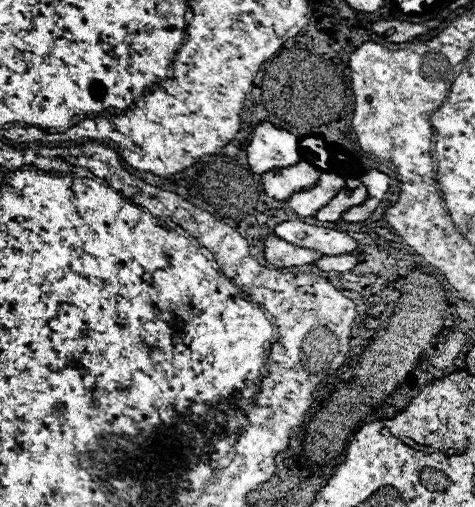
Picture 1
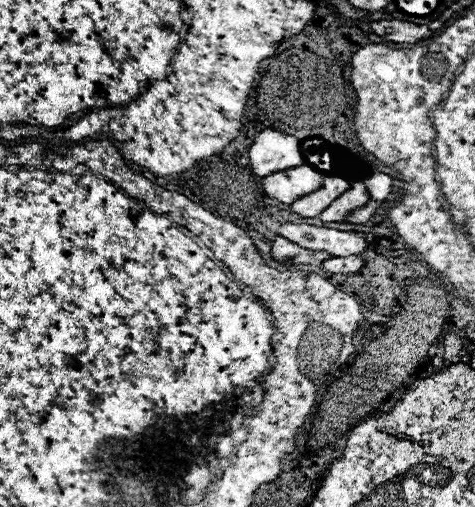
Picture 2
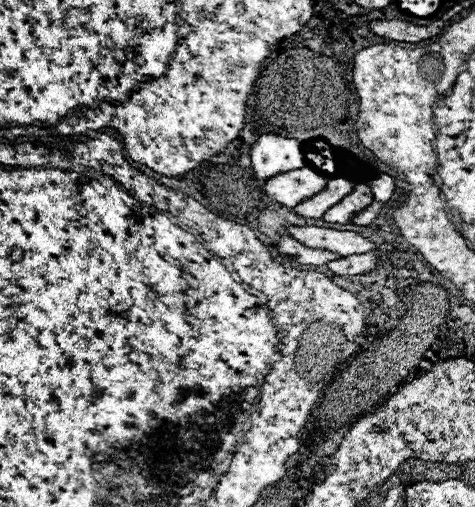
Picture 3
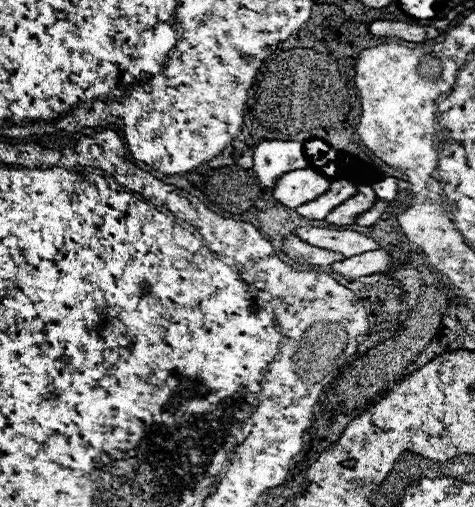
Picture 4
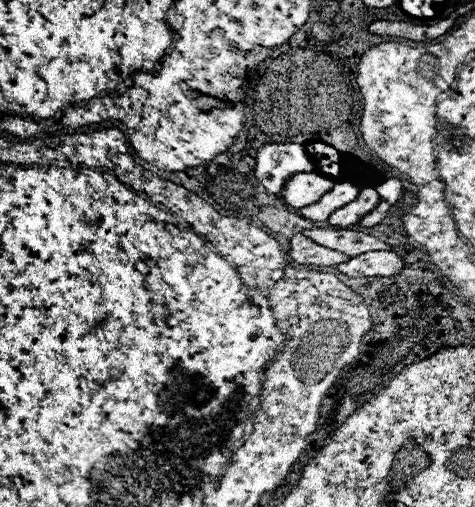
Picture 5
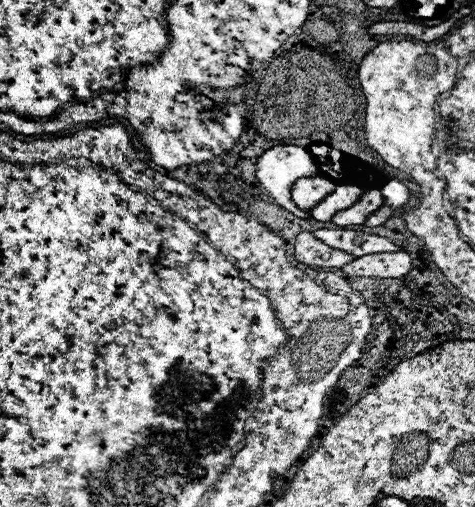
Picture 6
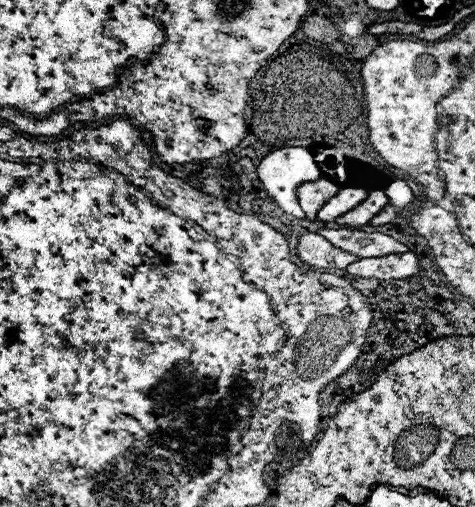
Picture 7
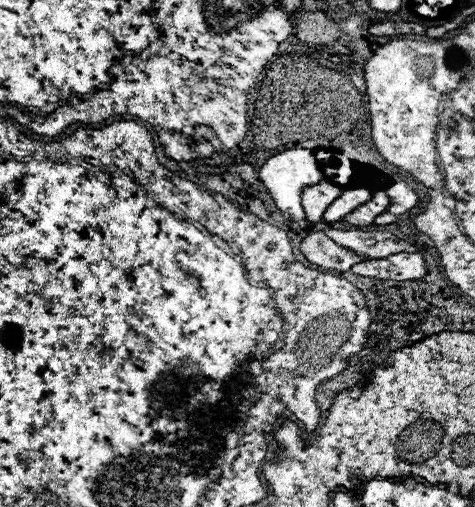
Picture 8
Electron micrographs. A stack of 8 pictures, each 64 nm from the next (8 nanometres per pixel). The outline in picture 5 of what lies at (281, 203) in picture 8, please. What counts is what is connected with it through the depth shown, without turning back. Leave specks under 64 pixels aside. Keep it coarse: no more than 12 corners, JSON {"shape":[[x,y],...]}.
{"shape":[[298,142],[264,144],[256,152],[256,178],[280,194],[294,172],[314,164]]}

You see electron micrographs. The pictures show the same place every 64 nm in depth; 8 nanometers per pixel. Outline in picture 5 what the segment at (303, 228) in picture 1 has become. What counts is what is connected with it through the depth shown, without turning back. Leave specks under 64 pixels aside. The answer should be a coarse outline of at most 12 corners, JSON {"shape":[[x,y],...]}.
{"shape":[[308,228],[304,236],[346,256],[390,248],[378,238],[334,228]]}

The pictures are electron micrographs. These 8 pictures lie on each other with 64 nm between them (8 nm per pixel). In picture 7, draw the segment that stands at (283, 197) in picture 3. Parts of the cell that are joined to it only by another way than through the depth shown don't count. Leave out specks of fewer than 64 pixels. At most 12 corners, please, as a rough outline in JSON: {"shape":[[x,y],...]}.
{"shape":[[328,178],[298,186],[298,204],[316,220],[318,208],[338,192]]}

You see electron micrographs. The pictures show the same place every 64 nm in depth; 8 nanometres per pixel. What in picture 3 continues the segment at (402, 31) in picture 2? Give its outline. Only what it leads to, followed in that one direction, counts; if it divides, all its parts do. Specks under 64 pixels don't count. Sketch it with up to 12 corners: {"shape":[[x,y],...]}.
{"shape":[[374,20],[376,36],[398,42],[422,42],[432,38],[430,26],[404,20]]}

